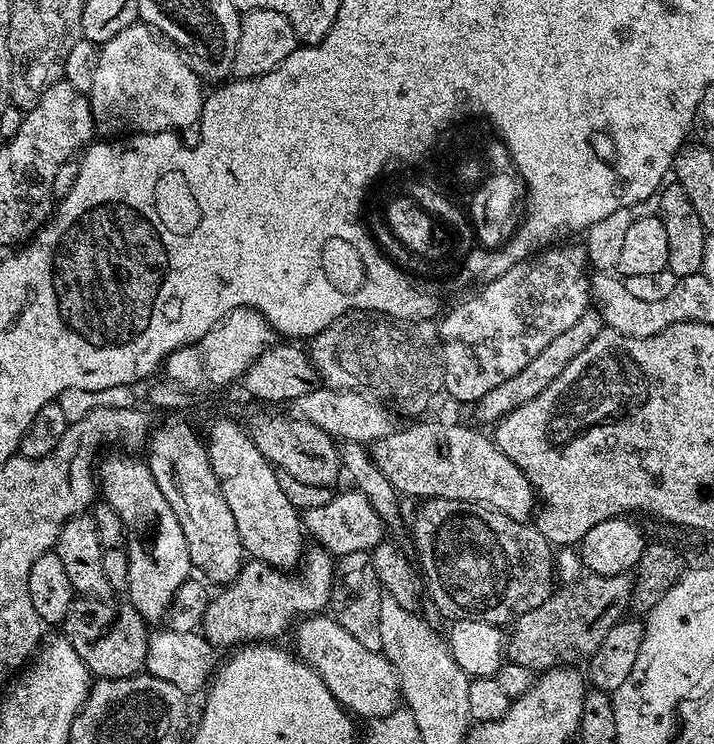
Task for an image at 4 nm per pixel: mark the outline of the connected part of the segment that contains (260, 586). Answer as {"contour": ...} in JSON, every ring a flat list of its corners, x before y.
{"contour":[[312,546,305,551,299,565,298,571,293,574,288,570,272,568,261,560,249,559,241,566,240,574,232,580,232,583,221,587,220,592,209,599,202,625,202,635,213,649,228,648,235,649,237,646,254,644,257,642,272,642,284,631,291,629,294,622,305,616,315,616,323,613,328,604,328,599,332,596,332,584,336,580,336,569,334,567,334,557,331,552,324,551,319,546]]}

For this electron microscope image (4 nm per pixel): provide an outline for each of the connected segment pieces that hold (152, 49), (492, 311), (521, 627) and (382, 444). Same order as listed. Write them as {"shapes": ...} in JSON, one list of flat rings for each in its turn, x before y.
{"shapes":[[[137,22,99,45,92,85,86,95,92,107,96,132,104,138,123,138,138,132,179,133,180,128,195,129,200,123,206,88,175,44,169,44,147,24]],[[569,243,567,246,552,246,547,250,535,255,530,260,523,260,518,266,514,266,510,270,506,270,506,274,502,274,498,278,487,281,483,285,481,292,473,294,469,300,464,300,461,304,456,304,444,316,444,321,439,321,438,335,440,338,440,365,444,367,444,386,443,391,449,392,456,400,469,400,475,402,480,400,490,390,494,390,494,386,502,386,502,382,506,382,506,378,514,378,514,374,518,374,518,370,522,370,522,366,534,361,538,354,549,345,554,338,558,337,562,331,567,330,581,318,582,314,590,308,590,265,588,263,588,254,584,251,579,243]],[[627,572,609,576,584,574,579,580,569,583,567,586,560,586,564,588,557,587,552,596,546,598,546,602,542,602,542,606,516,617,511,625,511,628,513,627,512,636,510,632,510,639,506,644,507,659,518,666,526,666,533,670,547,670,557,667,563,661,560,660,563,656,572,655,581,656,581,658,592,656,594,650,598,650,598,646,602,646,606,634,610,634,610,630,614,630,617,622,625,619,632,603,633,583,633,577]],[[412,422,409,428,397,427,370,448,373,462,401,497,460,500,463,504,501,512,511,520,529,519,534,508,534,489,526,474,502,454,491,435,483,436,460,424,416,423,420,422]]]}

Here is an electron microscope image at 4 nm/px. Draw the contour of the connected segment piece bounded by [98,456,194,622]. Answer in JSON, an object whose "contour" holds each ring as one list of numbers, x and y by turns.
{"contour":[[110,456,99,463,98,472,103,503,116,511,124,527,128,550,127,603,138,610,145,622,163,621,174,594,178,594,178,586,189,580,194,572,182,528,143,459]]}

